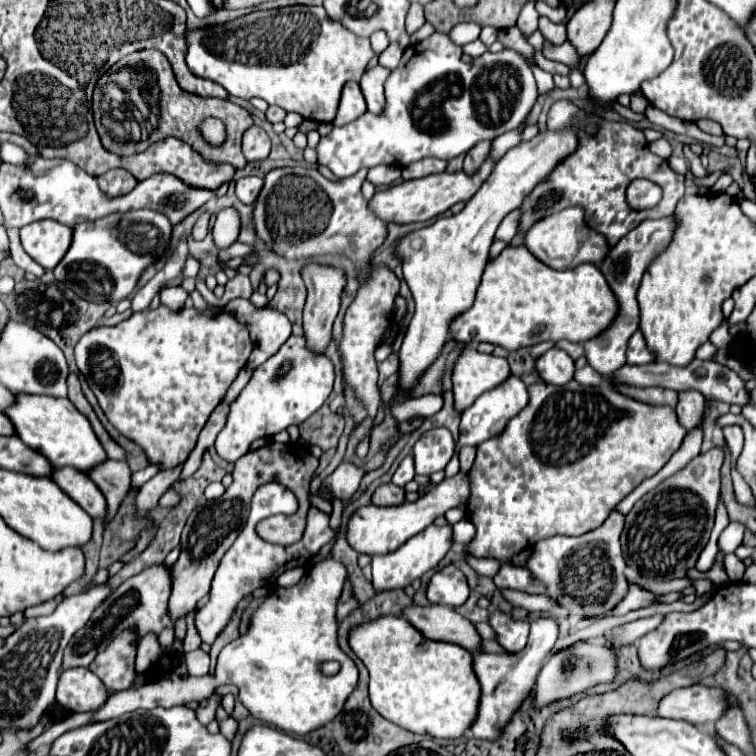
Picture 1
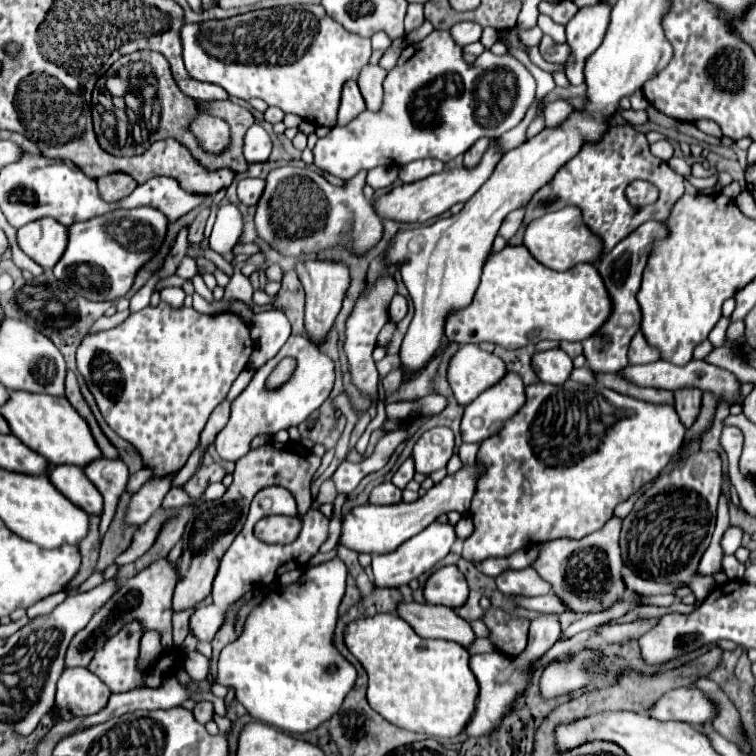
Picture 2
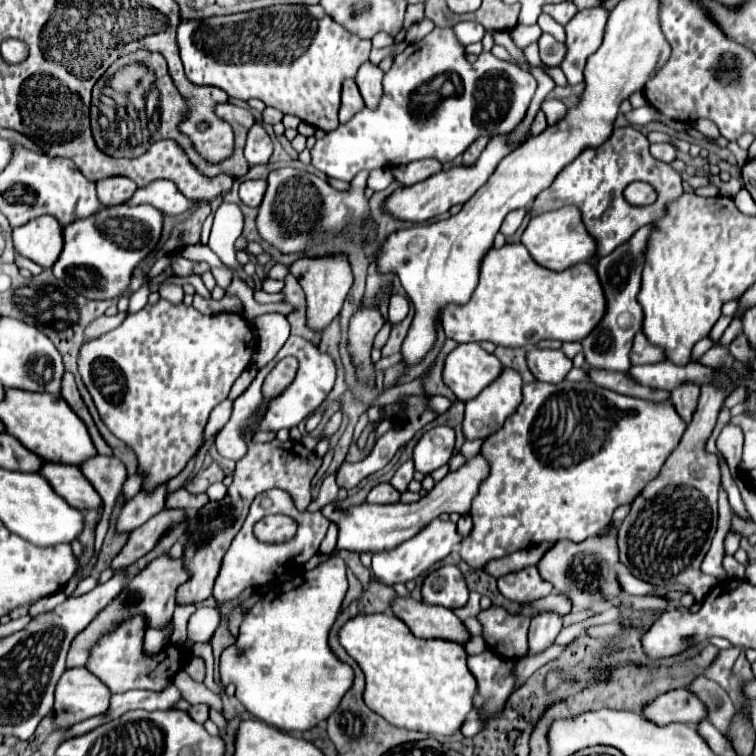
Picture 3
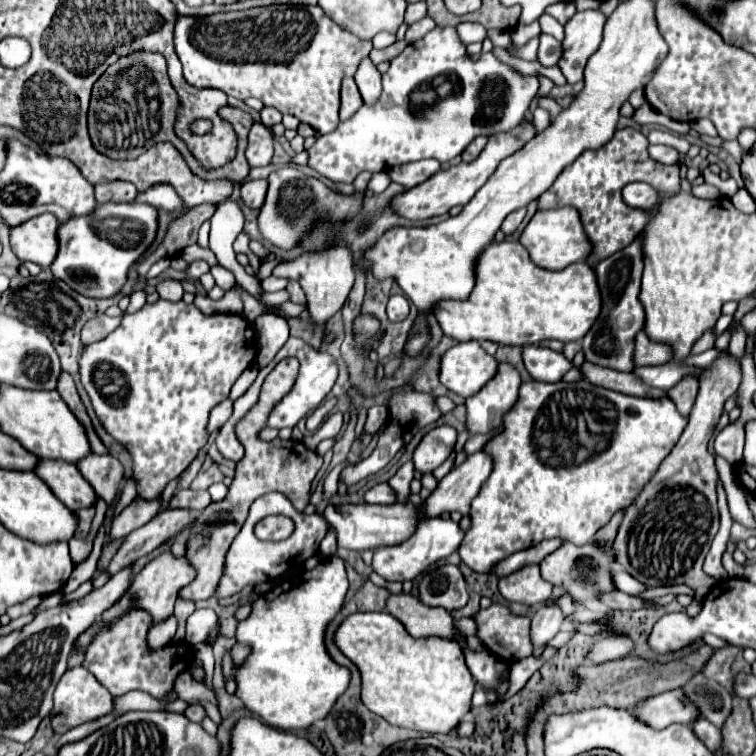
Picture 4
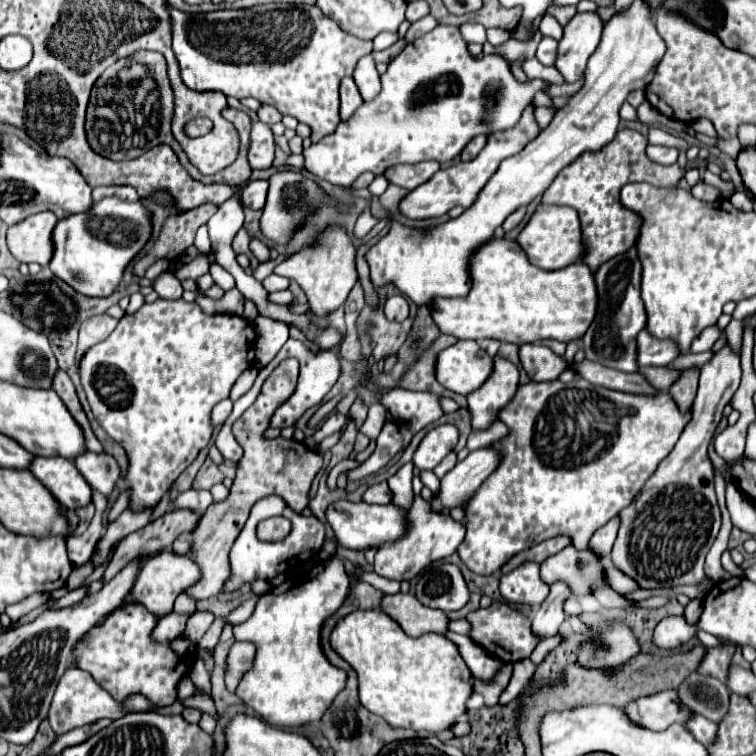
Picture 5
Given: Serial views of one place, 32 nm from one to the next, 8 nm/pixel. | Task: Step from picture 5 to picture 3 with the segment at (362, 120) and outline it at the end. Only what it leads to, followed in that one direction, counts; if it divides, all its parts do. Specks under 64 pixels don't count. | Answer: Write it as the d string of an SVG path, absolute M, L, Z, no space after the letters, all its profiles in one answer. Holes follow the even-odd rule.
M434 28L422 42L408 44L394 60L394 66L384 76L384 96L376 110L360 110L352 120L340 124L312 148L312 164L326 176L350 182L360 170L388 168L410 164L422 158L450 162L480 136L498 136L514 130L524 118L530 100L536 92L534 76L516 62L500 60L492 52L482 52L476 62L468 62L464 46L452 34L452 28Z

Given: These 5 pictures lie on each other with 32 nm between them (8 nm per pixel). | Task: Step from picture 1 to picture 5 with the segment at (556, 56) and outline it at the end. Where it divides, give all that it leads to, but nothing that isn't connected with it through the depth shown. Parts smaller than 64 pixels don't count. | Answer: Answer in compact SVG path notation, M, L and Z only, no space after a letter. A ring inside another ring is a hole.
M544 36L538 50L536 50L536 58L544 64L544 66L554 66L556 62L556 52L558 52L558 40L552 40L550 36Z

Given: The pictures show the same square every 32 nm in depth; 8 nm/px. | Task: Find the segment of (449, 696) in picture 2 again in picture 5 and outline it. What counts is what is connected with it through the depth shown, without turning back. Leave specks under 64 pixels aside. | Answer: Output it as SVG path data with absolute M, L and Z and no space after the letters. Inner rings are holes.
M356 610L336 624L330 642L332 648L358 672L358 692L362 706L372 714L384 718L390 726L426 730L436 734L450 730L452 724L456 724L458 716L466 714L466 702L474 692L474 682L468 666L464 664L464 658L448 638L440 634L410 638L386 612Z

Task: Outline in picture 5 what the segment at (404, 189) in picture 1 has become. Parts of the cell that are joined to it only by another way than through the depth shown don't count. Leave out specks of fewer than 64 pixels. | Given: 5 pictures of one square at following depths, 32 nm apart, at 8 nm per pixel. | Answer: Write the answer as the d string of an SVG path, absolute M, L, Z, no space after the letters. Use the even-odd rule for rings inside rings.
M528 106L520 118L520 122L510 128L510 130L502 130L502 132L494 132L488 136L488 144L484 146L484 150L472 160L472 162L460 162L460 164L454 164L454 166L448 166L446 170L438 170L428 182L420 184L418 188L414 188L412 192L408 192L398 208L400 212L406 216L406 218L412 218L412 220L424 220L424 218L434 218L434 216L442 216L446 214L450 208L454 206L464 206L468 208L474 200L476 200L476 194L484 188L484 184L488 182L488 178L496 172L498 164L520 152L530 140L534 140L538 136L538 124L534 120L534 106Z

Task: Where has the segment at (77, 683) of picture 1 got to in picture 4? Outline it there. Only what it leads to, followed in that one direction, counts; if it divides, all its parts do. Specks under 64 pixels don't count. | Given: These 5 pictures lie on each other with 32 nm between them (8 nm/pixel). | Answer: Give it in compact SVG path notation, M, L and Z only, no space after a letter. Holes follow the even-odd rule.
M70 668L60 678L54 692L54 708L52 708L52 728L58 734L68 732L76 724L84 724L88 720L106 716L112 712L112 694L86 670L86 668Z

